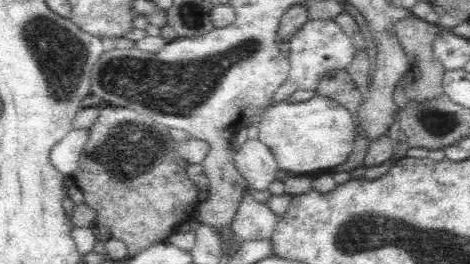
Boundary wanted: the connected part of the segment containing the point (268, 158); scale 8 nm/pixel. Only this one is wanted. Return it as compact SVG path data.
M248 138L234 152L234 161L249 189L268 190L268 186L275 179L277 161L271 149L258 138Z

